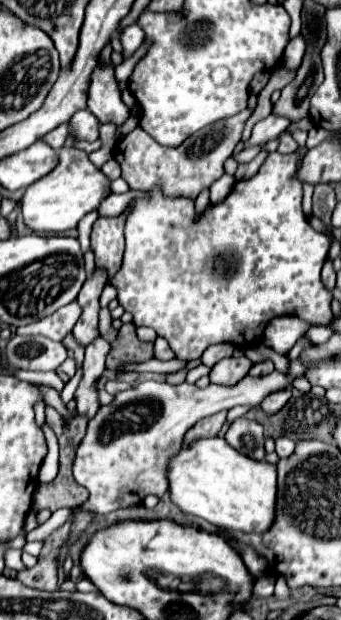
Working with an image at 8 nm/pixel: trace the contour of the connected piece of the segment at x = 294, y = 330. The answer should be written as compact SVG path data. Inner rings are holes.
M273 319L265 329L265 345L277 351L279 355L287 355L295 341L309 329L301 319Z

